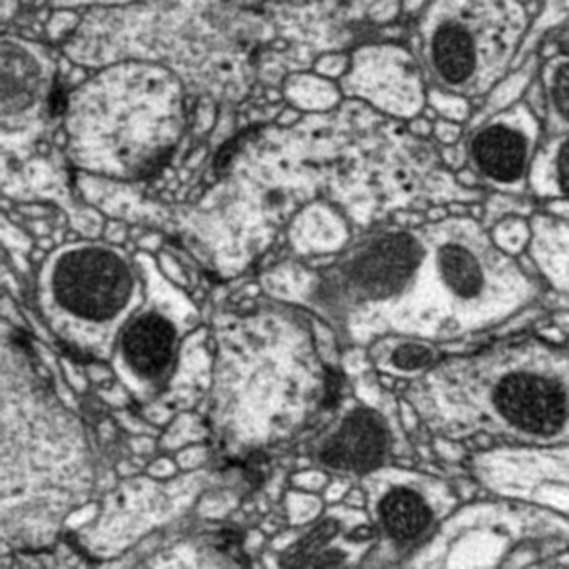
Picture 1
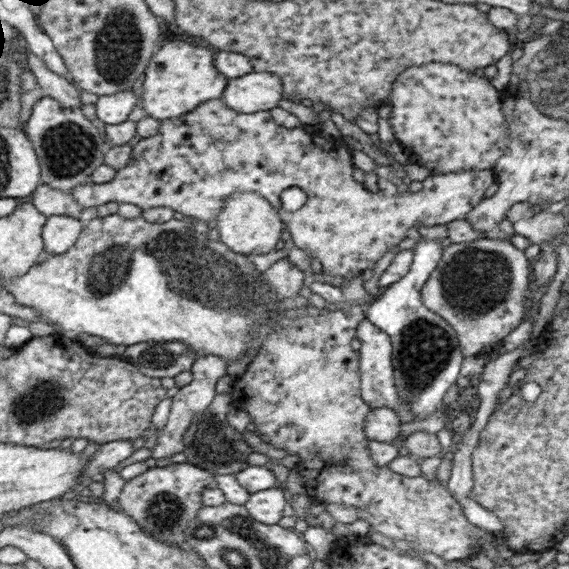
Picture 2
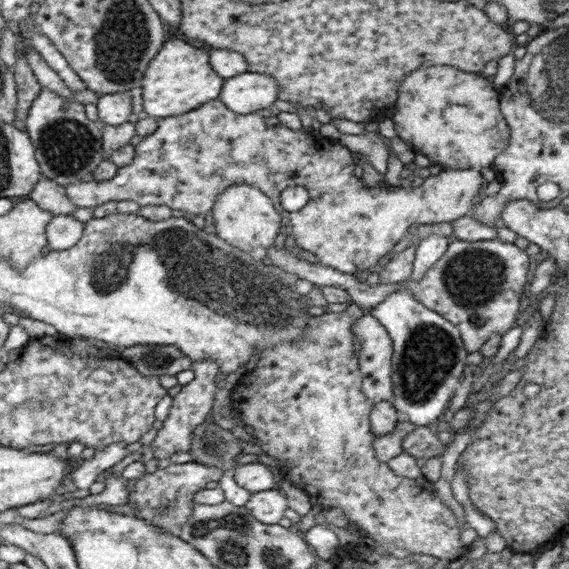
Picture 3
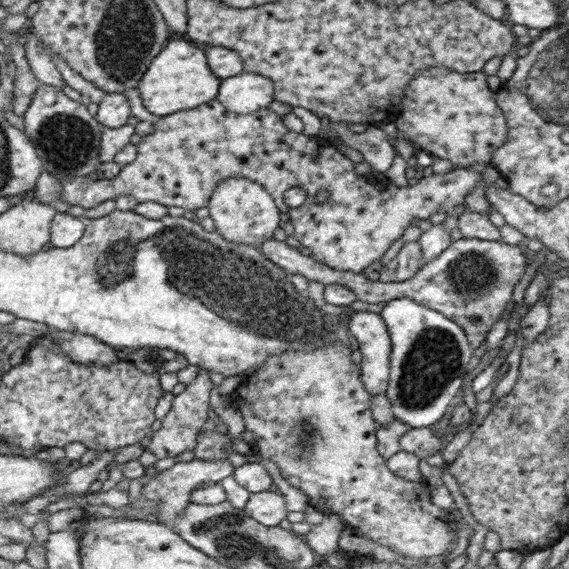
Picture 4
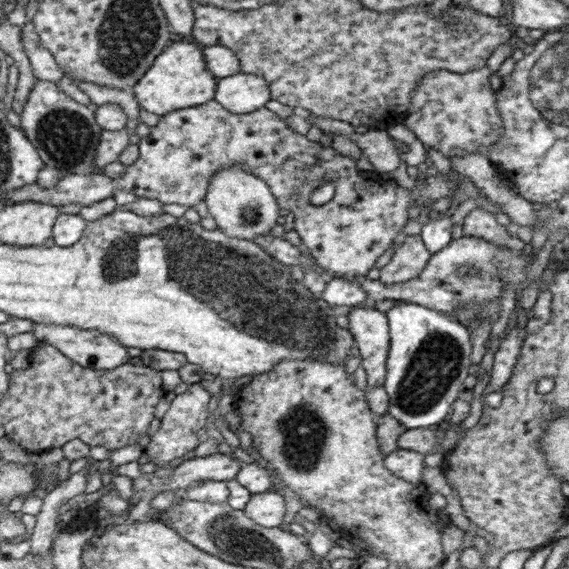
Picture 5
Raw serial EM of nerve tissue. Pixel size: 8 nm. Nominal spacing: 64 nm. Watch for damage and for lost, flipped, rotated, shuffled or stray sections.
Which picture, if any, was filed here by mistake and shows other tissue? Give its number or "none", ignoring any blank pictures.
none

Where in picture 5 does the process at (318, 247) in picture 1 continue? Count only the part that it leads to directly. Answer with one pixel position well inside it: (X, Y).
(243, 206)

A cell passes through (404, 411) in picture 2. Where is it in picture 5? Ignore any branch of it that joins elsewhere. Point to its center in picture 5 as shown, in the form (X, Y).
(370, 326)

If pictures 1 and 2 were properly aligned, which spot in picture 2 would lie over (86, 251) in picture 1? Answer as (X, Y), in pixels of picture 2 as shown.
(482, 251)

